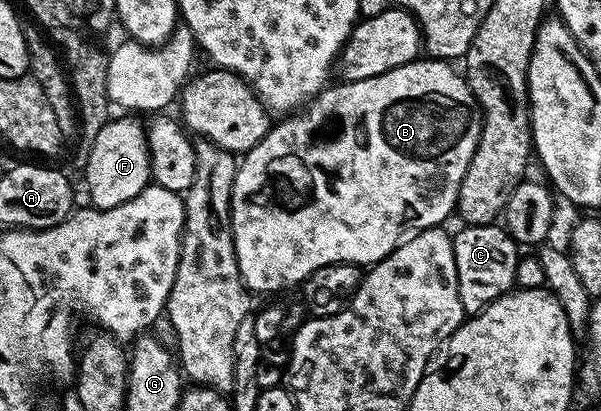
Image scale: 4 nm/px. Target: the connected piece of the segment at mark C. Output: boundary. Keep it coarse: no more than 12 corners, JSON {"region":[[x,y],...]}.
{"region":[[502,225],[454,231],[459,299],[474,316],[515,286]]}

